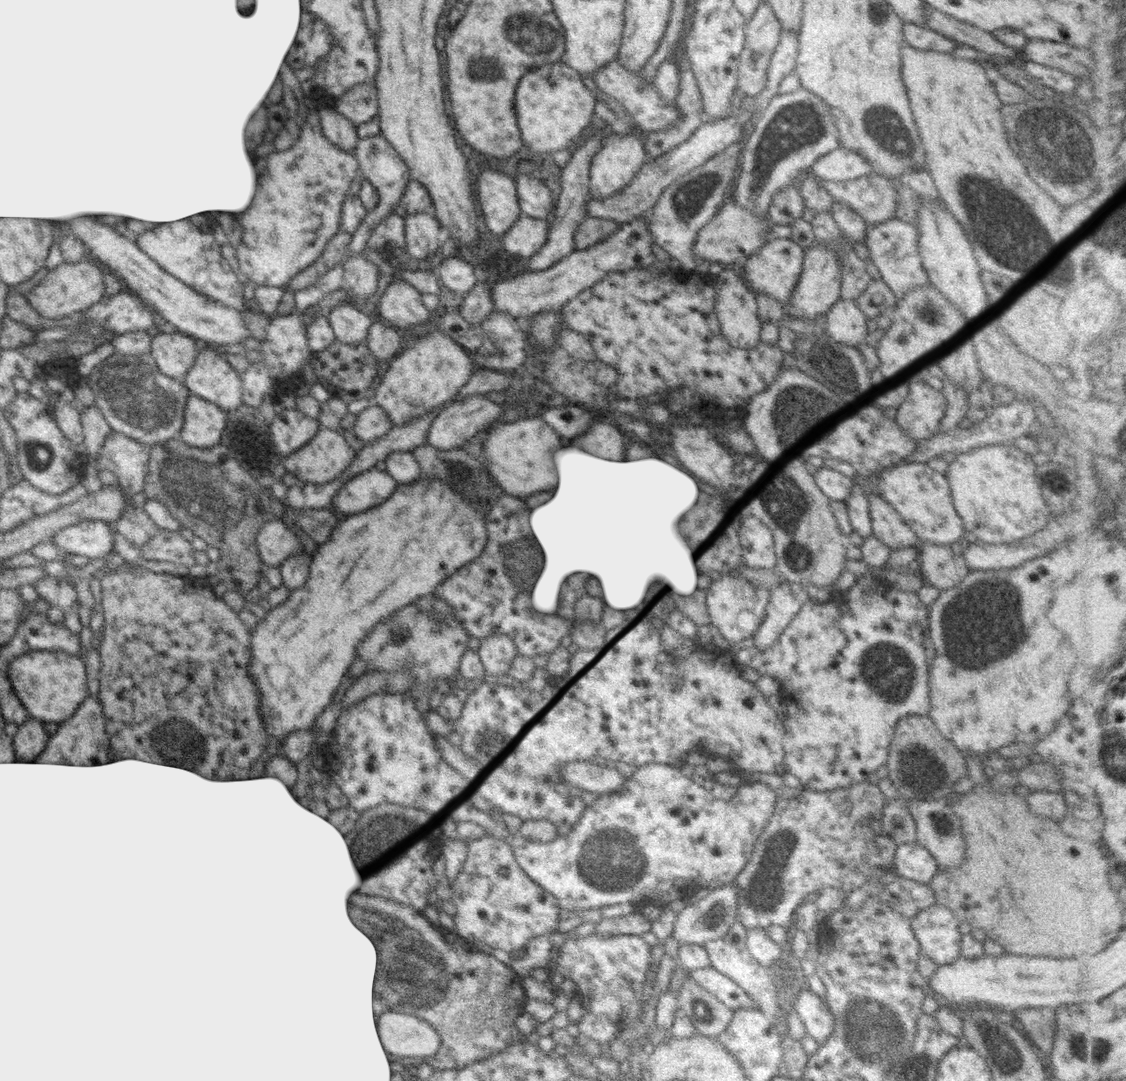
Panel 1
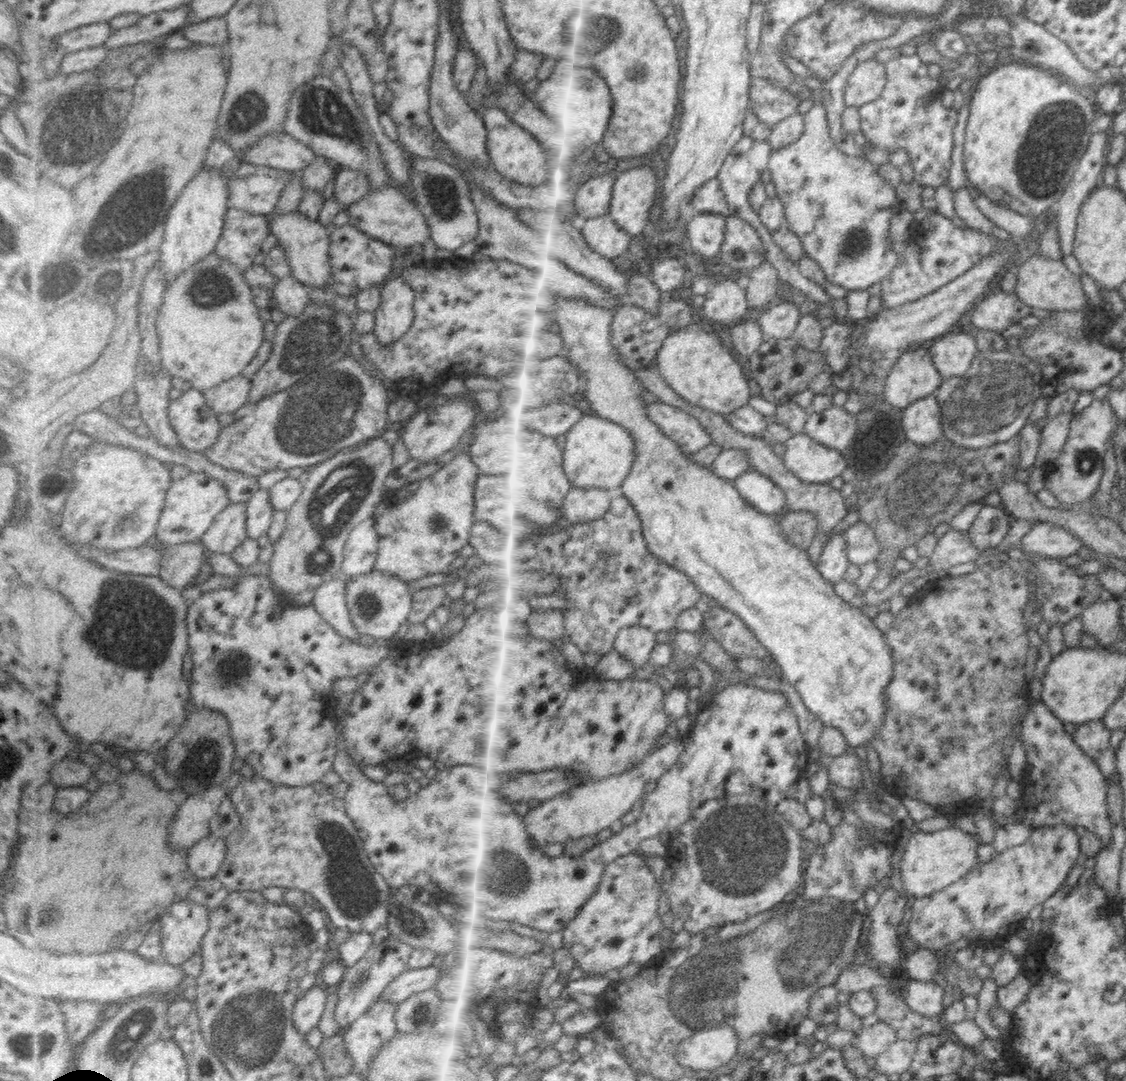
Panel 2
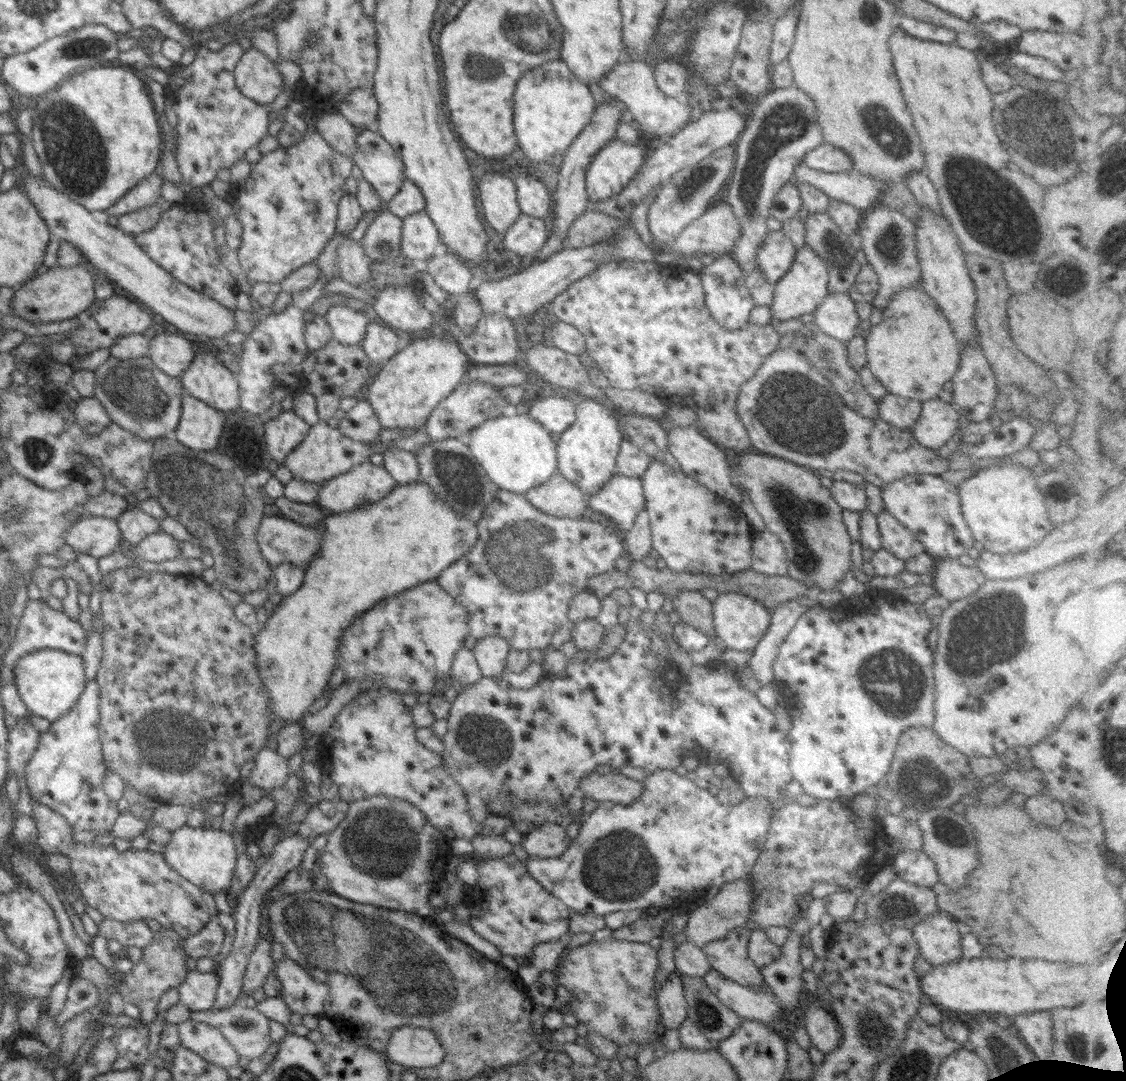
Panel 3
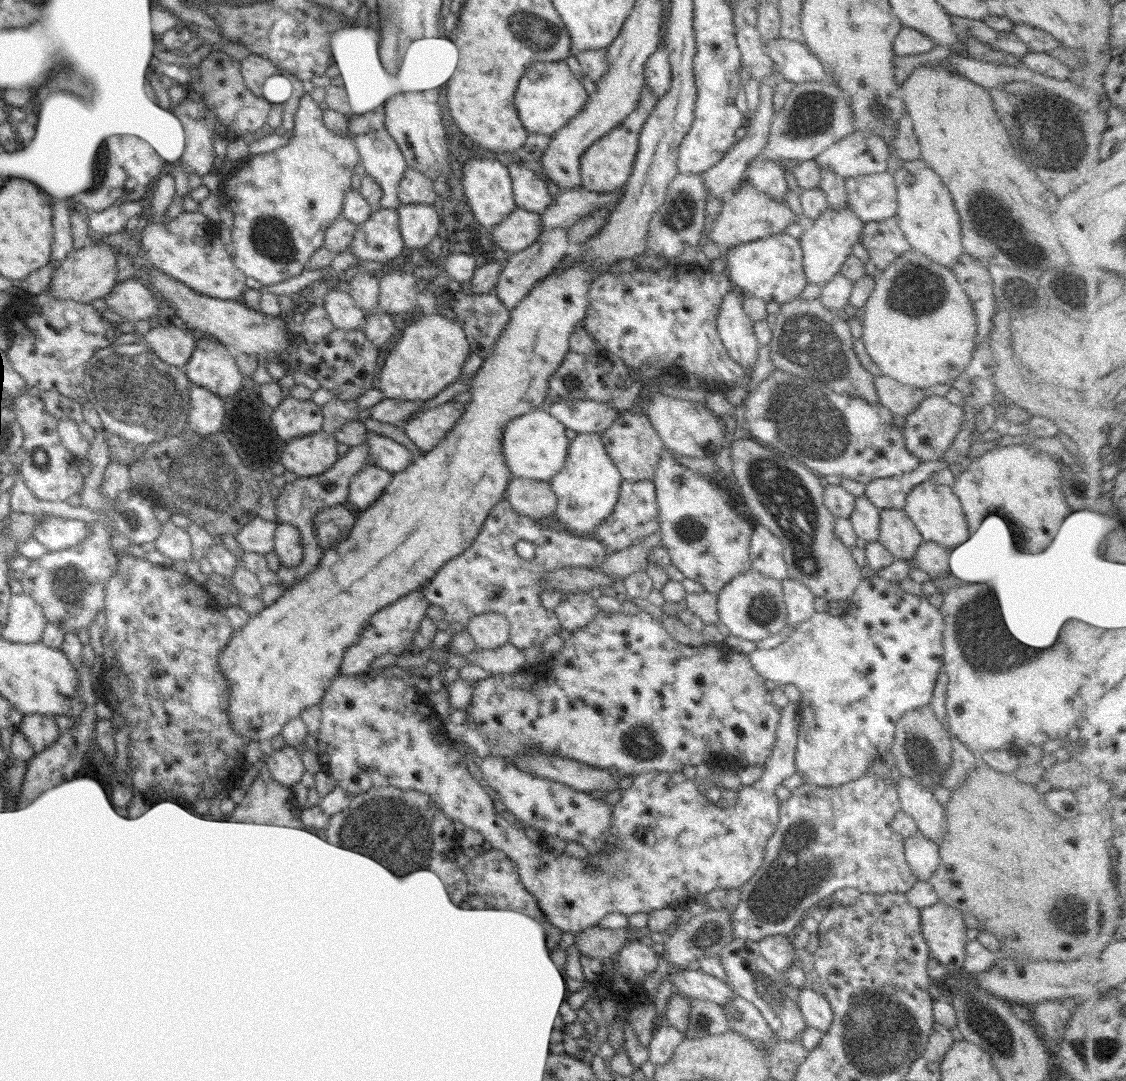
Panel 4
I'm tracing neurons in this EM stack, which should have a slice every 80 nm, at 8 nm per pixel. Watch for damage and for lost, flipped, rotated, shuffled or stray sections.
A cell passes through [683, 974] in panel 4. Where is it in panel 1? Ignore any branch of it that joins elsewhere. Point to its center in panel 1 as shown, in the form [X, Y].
[723, 989]

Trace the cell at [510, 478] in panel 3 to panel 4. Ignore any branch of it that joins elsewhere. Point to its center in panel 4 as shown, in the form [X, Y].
[535, 446]

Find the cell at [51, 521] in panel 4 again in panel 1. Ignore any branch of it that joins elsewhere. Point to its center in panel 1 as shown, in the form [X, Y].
[94, 539]

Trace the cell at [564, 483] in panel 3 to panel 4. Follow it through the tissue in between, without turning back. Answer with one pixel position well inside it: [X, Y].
[534, 499]

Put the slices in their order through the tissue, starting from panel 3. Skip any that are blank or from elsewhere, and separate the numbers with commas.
3, 1, 2, 4

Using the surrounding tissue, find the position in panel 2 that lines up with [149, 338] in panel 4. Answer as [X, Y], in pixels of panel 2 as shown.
[975, 343]

